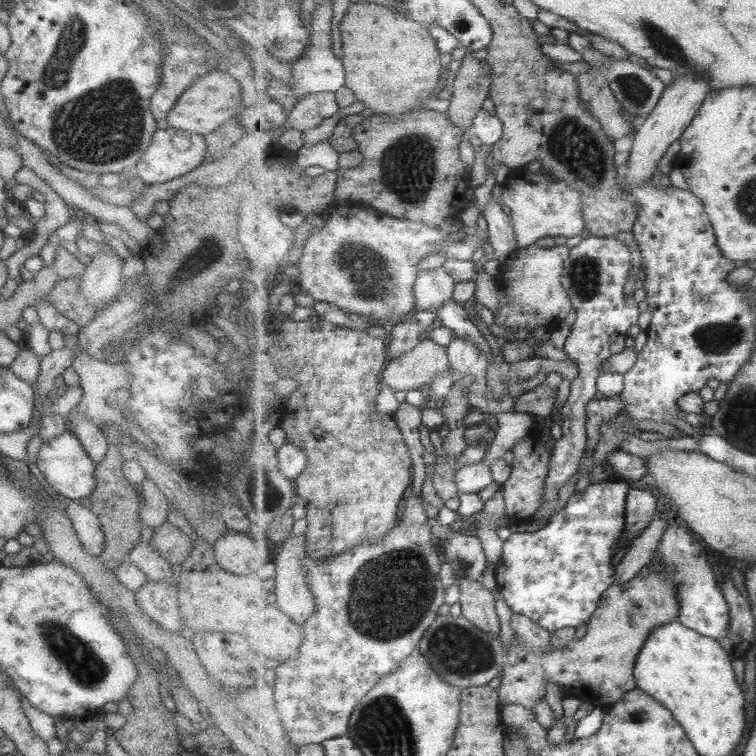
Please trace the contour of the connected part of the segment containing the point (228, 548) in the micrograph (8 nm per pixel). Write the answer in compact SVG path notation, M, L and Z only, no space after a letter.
M230 531L213 544L220 568L235 575L251 574L250 560L268 560L274 556L270 550L273 539L253 539L248 533Z

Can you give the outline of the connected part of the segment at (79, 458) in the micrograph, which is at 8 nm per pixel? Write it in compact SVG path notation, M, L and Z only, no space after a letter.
M70 430L44 441L36 458L36 464L50 486L66 498L79 500L85 496L90 496L96 489L95 468L97 463L86 454L80 439Z

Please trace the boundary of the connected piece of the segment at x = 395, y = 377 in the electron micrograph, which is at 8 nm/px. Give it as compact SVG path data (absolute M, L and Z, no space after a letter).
M427 339L414 350L393 359L382 372L383 388L410 392L432 386L440 373L452 371L448 347Z

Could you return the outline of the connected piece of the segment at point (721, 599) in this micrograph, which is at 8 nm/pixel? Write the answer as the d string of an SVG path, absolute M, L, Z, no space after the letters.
M666 511L658 512L656 519L658 518L665 518L668 525L660 540L660 548L654 561L659 561L661 568L678 565L678 572L672 576L674 583L678 583L678 598L682 605L678 620L709 637L728 636L732 626L731 603L728 602L723 587L718 584L713 574L714 569L711 567L712 560L709 558L708 546L704 542L696 541L686 528L673 520L673 516L667 517Z

